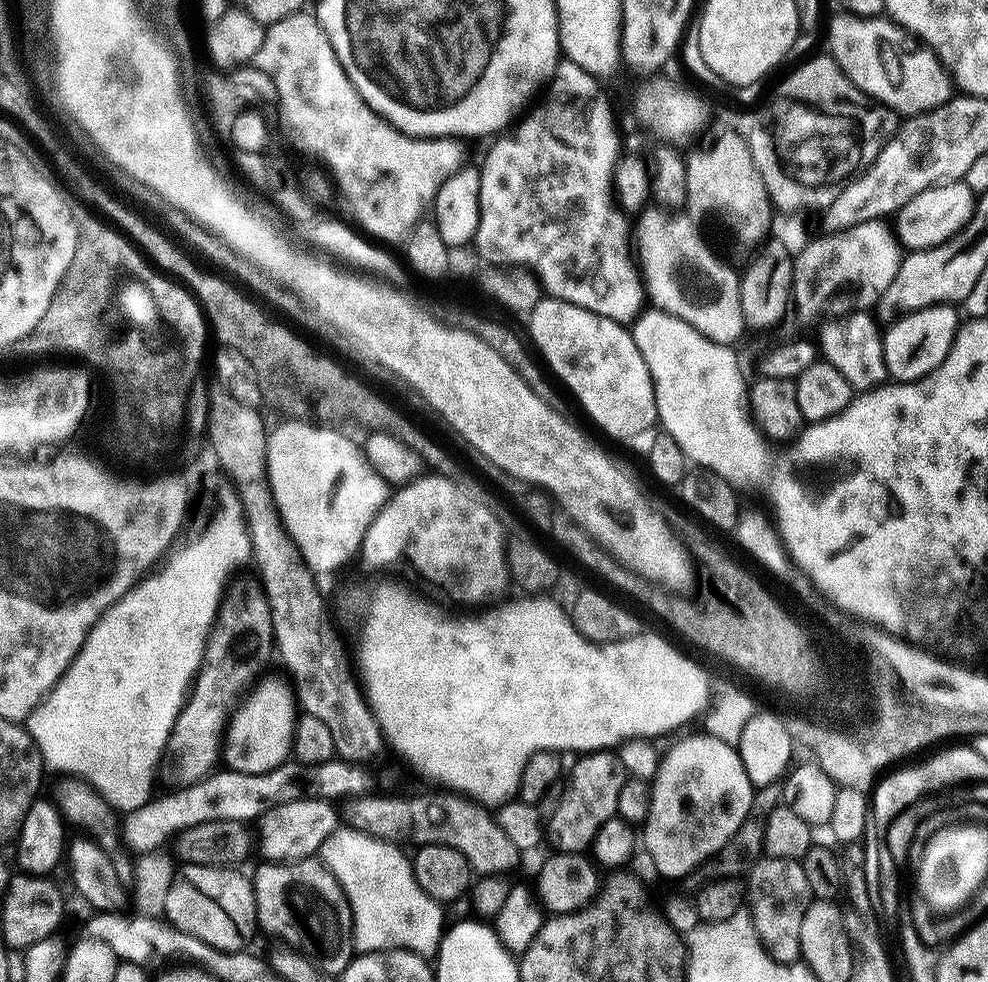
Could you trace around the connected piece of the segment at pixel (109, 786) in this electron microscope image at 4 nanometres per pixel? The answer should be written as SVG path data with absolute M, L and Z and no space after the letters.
M168 568L168 572L160 572L160 580L153 580L149 575L141 579L135 588L122 597L114 606L110 606L100 615L99 622L92 627L84 649L76 656L72 665L65 670L62 678L57 682L55 688L40 701L40 705L29 714L26 727L28 732L34 738L38 746L41 758L45 765L60 774L71 774L76 778L83 778L91 783L92 787L103 796L105 802L112 810L120 814L127 814L138 810L143 804L153 799L152 792L152 771L156 768L156 763L161 763L168 746L168 736L172 732L174 722L178 714L184 708L184 702L190 695L190 689L195 681L196 674L204 663L204 647L208 643L209 633L212 631L213 624L216 623L216 617L212 615L212 596L204 592L204 596L188 596L188 592L180 592L180 580L184 580L184 572L180 568Z

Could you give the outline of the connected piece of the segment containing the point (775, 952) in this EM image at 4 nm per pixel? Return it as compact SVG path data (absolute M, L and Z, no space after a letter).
M765 855L746 877L746 900L752 921L768 955L780 964L795 964L801 959L802 918L814 897L801 861Z

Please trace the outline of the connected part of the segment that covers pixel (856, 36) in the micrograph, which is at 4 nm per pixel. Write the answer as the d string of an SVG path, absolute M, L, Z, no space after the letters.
M839 14L832 21L827 21L826 24L826 40L828 36L828 48L827 51L830 53L832 59L838 62L840 69L848 75L850 82L854 82L854 86L858 86L867 94L872 97L872 99L877 100L879 104L883 104L885 108L891 110L893 113L901 114L905 117L917 116L919 112L929 112L934 110L938 106L942 106L948 100L952 99L954 95L954 81L951 76L948 74L947 68L945 68L944 63L936 57L936 53L928 47L927 44L916 39L911 32L900 27L895 20L891 18L881 18L880 16L853 16L851 14Z

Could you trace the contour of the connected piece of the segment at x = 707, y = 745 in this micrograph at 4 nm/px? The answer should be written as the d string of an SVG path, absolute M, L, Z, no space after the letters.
M699 735L674 745L666 754L664 752L656 776L650 780L652 801L648 819L642 825L642 844L648 847L653 866L664 876L695 873L705 860L710 860L715 852L726 846L726 842L730 842L730 838L734 838L750 810L754 785L742 766L739 751L726 742L718 742L718 738Z

